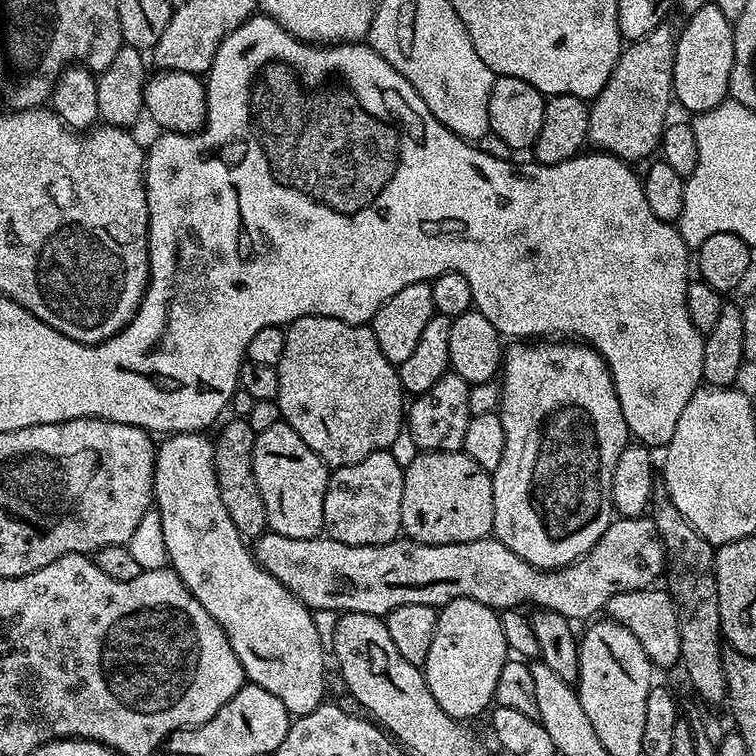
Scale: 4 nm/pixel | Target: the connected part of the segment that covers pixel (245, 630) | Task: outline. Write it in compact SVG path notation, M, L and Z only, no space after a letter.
M177 432L161 439L164 441L159 441L156 450L152 491L154 493L154 507L159 510L162 518L162 536L166 541L168 563L172 571L178 574L180 581L186 586L186 590L190 590L190 594L194 594L194 598L198 598L198 602L202 602L202 606L206 606L209 614L220 623L238 662L242 662L245 677L251 683L262 686L262 690L270 690L270 694L274 694L274 698L278 698L278 702L282 702L282 706L286 706L286 710L293 717L305 716L316 709L319 704L325 703L326 700L326 696L324 696L324 652L326 656L326 645L318 638L318 630L314 626L314 618L312 617L313 609L306 607L290 590L286 590L286 586L282 582L278 582L278 578L274 578L274 574L270 574L260 565L249 541L236 529L234 522L230 522L230 514L226 514L226 506L222 506L222 494L218 490L218 478L214 466L214 444L211 439L207 440L206 437L204 432Z

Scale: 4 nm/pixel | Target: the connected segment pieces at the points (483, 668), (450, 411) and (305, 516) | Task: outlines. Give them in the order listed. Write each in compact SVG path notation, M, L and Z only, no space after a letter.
M458 598L437 611L434 639L430 641L430 654L426 654L422 671L430 694L434 694L434 702L453 720L468 722L471 716L489 711L498 674L502 674L502 666L509 658L500 612L482 602L474 602L474 598Z
M449 370L434 382L434 386L430 386L430 390L407 405L406 431L413 436L420 452L459 452L463 449L466 426L474 415L472 392L473 389L459 374Z
M281 422L256 433L252 461L258 490L262 490L262 502L266 502L269 529L286 538L314 540L325 531L323 500L327 484L300 484L302 448L305 447L306 442L298 438L296 431Z

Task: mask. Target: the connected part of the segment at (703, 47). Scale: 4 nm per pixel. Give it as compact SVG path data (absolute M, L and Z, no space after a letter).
M706 2L697 12L687 17L684 29L676 38L676 53L672 63L672 94L675 103L691 114L714 110L723 100L729 99L730 70L734 70L733 21L718 10L714 2Z

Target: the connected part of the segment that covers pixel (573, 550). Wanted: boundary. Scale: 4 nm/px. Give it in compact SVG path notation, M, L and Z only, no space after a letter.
M516 342L511 345L513 348L503 353L502 356L502 380L504 376L504 385L500 388L500 405L498 411L502 418L502 430L506 430L506 447L502 450L502 462L498 462L498 466L491 472L492 489L494 490L494 522L492 523L492 532L495 539L501 540L510 550L514 550L514 554L518 554L518 558L522 558L526 562L530 562L530 566L535 568L565 568L568 564L573 564L578 558L582 558L590 551L598 542L598 538L602 538L602 534L606 534L606 530L612 525L614 519L614 509L612 506L612 479L614 478L614 466L618 466L618 454L622 454L622 450L630 442L630 433L626 426L626 418L622 418L622 406L618 402L618 394L614 390L614 382L612 375L608 369L608 363L600 357L599 352L595 348L584 342Z

